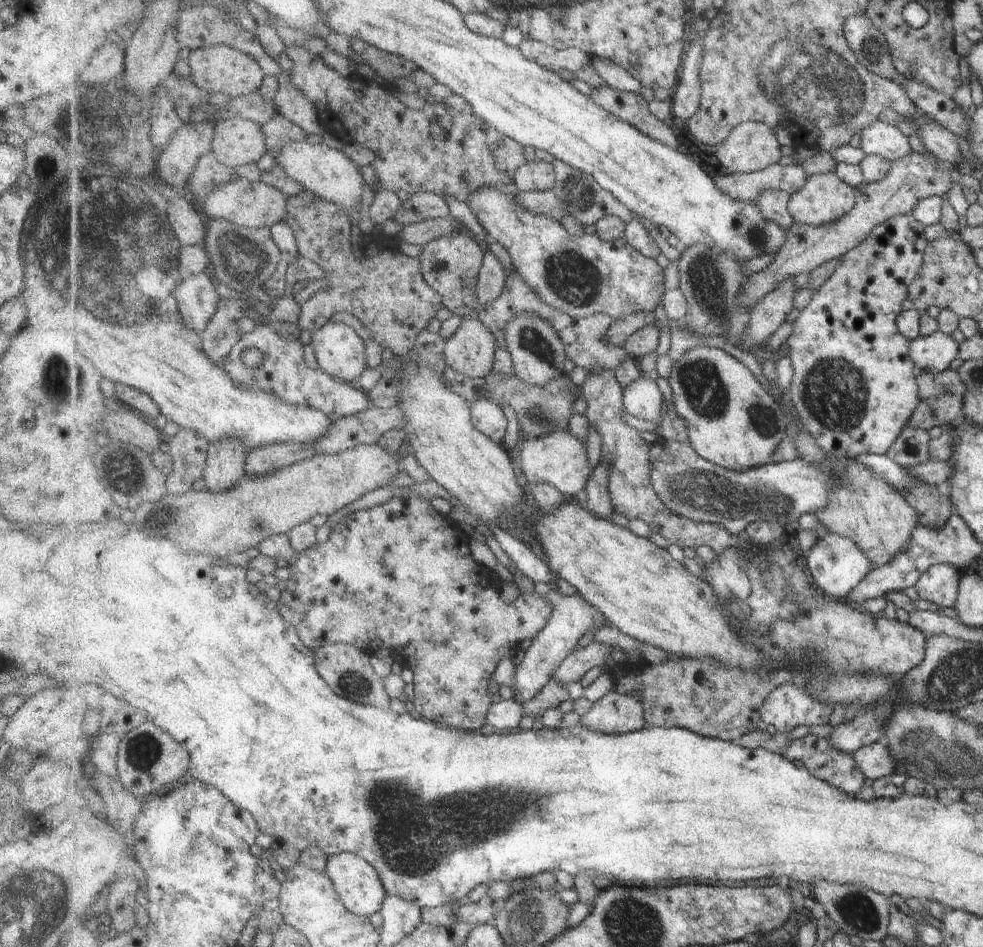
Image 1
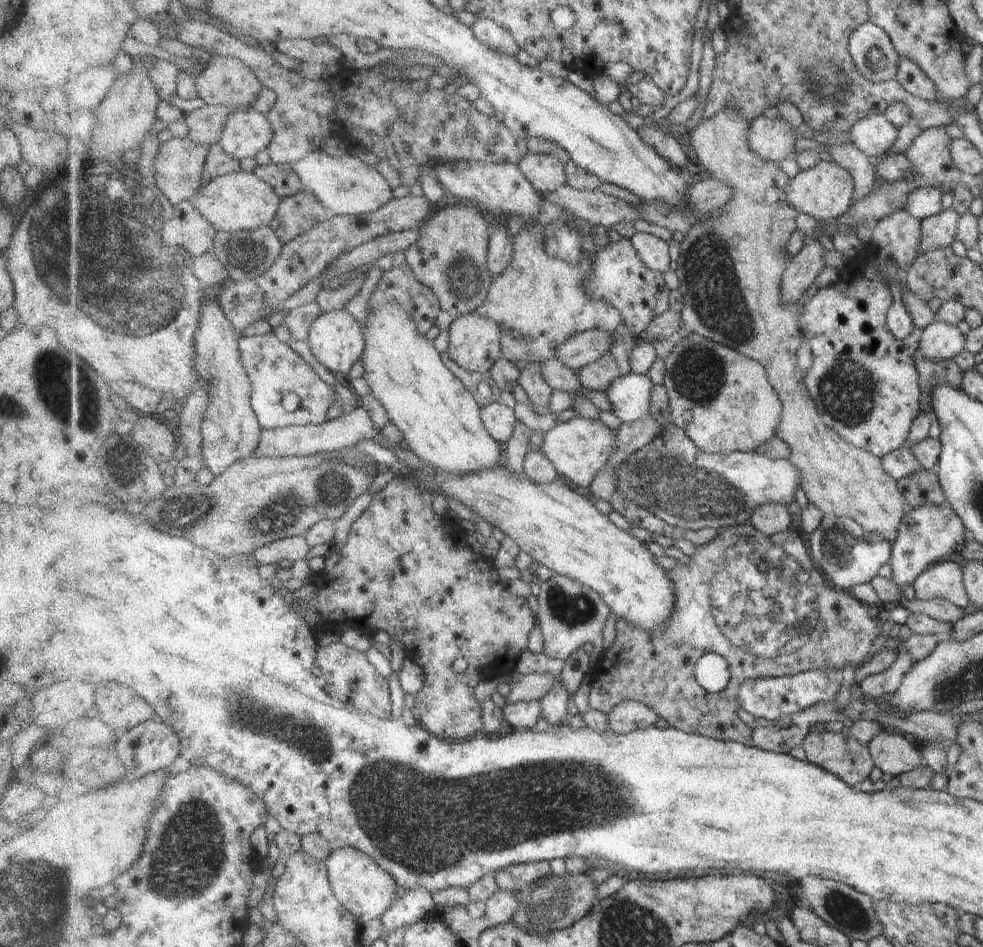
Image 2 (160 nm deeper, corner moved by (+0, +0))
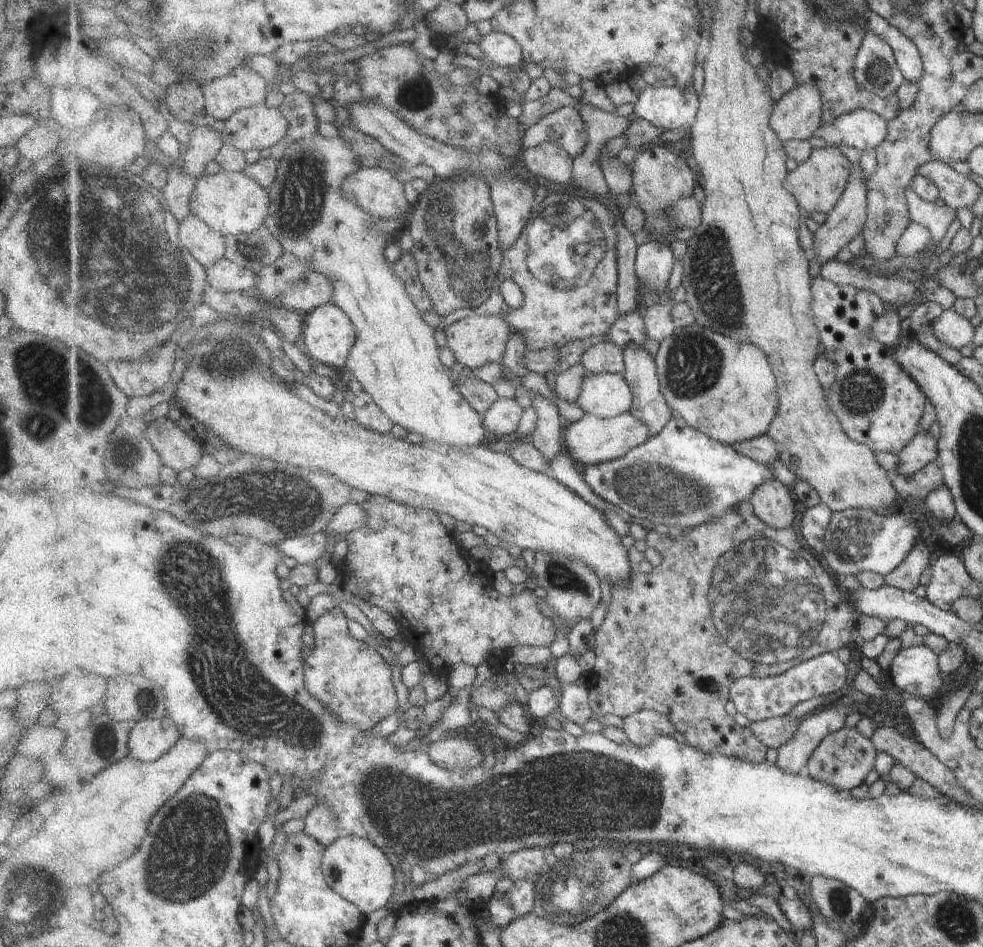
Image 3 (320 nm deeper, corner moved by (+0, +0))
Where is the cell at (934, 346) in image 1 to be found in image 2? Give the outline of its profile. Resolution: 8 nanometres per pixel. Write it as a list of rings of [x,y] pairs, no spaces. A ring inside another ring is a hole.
[[[936,319],[924,329],[918,350],[934,362],[950,360],[965,350],[965,336],[957,325]]]

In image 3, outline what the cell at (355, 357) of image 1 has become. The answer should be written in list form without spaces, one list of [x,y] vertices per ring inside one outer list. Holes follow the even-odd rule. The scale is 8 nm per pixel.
[[[329,303],[316,308],[312,313],[305,314],[304,335],[309,353],[320,364],[336,367],[344,371],[348,360],[351,359],[352,350],[359,340],[359,333],[346,312],[339,305]]]

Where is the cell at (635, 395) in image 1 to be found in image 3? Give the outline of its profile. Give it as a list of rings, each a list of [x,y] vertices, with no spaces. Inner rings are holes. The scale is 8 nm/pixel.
[[[622,373],[589,374],[577,403],[586,414],[616,418],[632,412],[635,390]]]

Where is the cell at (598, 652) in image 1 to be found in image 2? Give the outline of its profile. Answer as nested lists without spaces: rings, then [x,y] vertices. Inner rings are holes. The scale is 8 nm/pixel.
[[[540,673],[522,676],[512,687],[504,708],[508,704],[541,701],[553,689],[555,682],[556,679]]]

